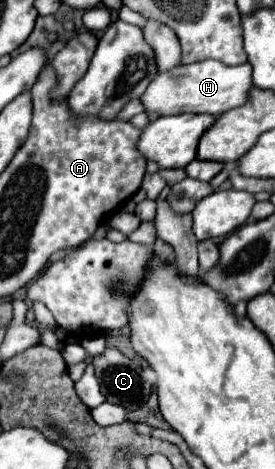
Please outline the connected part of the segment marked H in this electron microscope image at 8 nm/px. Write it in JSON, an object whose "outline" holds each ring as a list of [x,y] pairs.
{"outline":[[[206,59],[158,73],[158,77],[148,85],[146,93],[140,97],[140,101],[146,113],[158,113],[158,115],[208,113],[218,117],[238,105],[244,105],[250,87],[252,87],[252,69],[248,63],[228,67],[218,61]]]}

